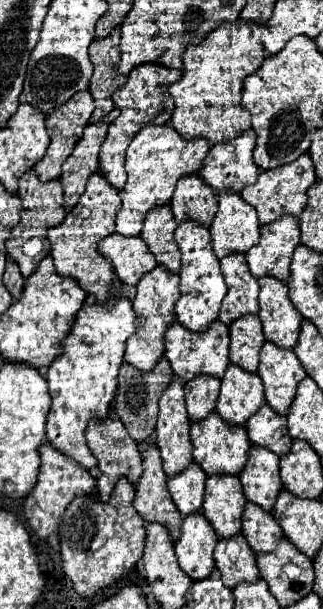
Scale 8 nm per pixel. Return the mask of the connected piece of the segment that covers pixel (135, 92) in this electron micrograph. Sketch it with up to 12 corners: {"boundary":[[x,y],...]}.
{"boundary":[[140,64],[114,92],[120,116],[100,148],[100,172],[126,182],[124,152],[146,124],[166,124],[180,70]]}

